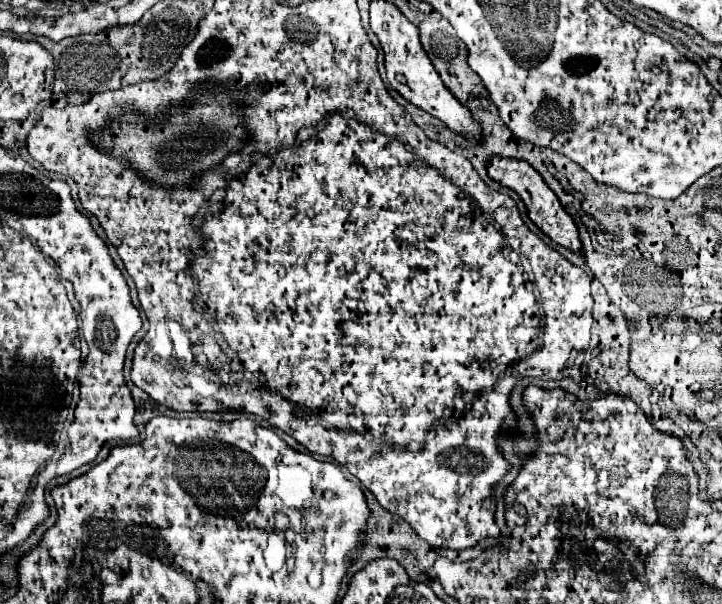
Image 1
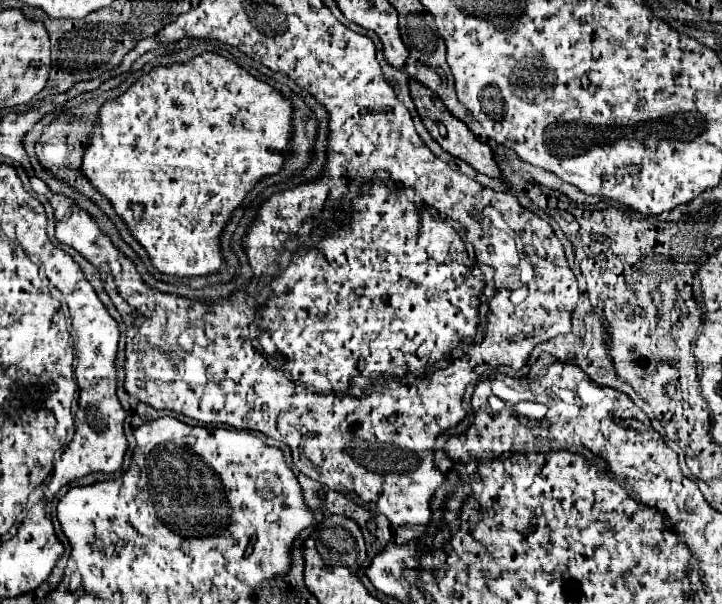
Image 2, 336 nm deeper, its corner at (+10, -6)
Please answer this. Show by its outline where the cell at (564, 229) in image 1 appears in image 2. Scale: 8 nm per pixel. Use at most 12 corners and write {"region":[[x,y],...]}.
{"region":[[410,80],[426,130],[476,172],[504,178],[492,148],[476,140],[432,90]]}

